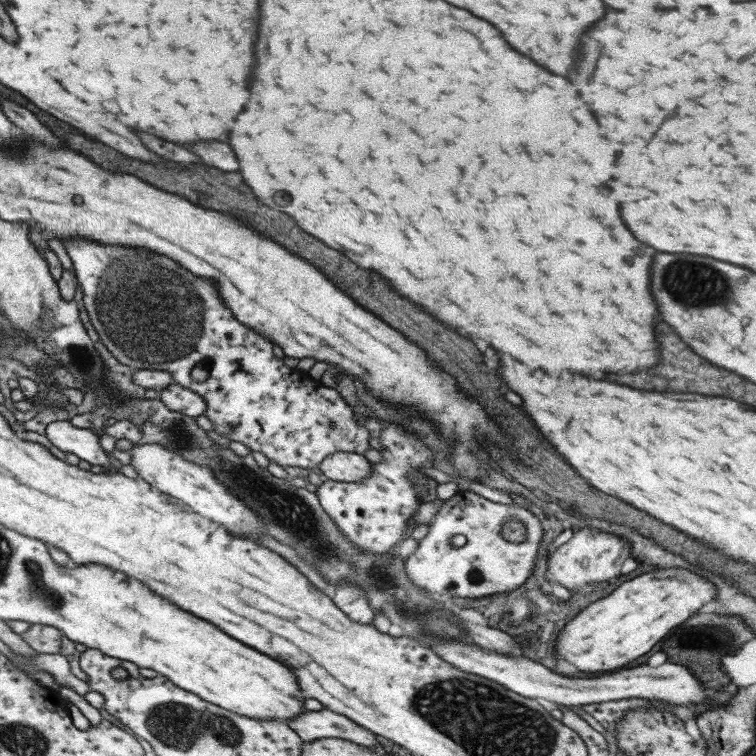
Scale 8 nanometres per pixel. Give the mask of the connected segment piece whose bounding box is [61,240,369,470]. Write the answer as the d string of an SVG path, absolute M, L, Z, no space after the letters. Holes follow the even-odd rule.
M63 240L61 244L71 258L73 274L77 276L83 292L81 300L89 320L107 352L133 370L169 372L175 384L199 394L207 404L203 416L207 416L213 430L229 438L237 450L261 452L269 462L283 468L297 466L311 470L329 454L353 452L363 456L363 452L369 448L369 432L355 424L351 406L347 406L333 388L323 386L297 368L287 368L281 358L275 358L269 338L257 334L245 324L235 322L233 314L229 314L223 306L221 294L211 280L195 278L191 272L181 270L177 262L163 256L157 256L157 260L143 260L149 256L145 250L103 246L89 240ZM203 364L209 370L209 378L203 382L191 380L189 372Z

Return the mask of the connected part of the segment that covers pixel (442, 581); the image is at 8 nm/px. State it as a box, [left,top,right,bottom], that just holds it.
[403,488,543,614]

